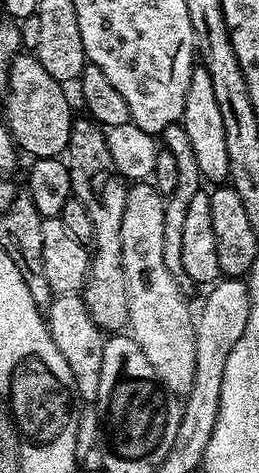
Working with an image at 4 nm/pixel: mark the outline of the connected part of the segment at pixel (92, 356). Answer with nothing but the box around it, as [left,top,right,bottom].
[46,293,105,402]

